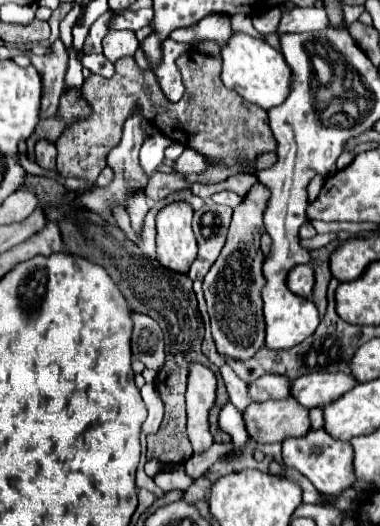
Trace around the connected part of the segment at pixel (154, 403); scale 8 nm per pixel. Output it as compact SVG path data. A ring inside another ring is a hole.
M146 383L140 389L140 393L142 393L142 399L144 399L146 407L148 407L148 419L144 421L142 431L146 435L150 435L150 433L156 433L158 427L160 427L160 423L162 423L164 405L162 405L162 399L160 399L160 395L158 395L158 391L156 391L156 387L152 383Z

